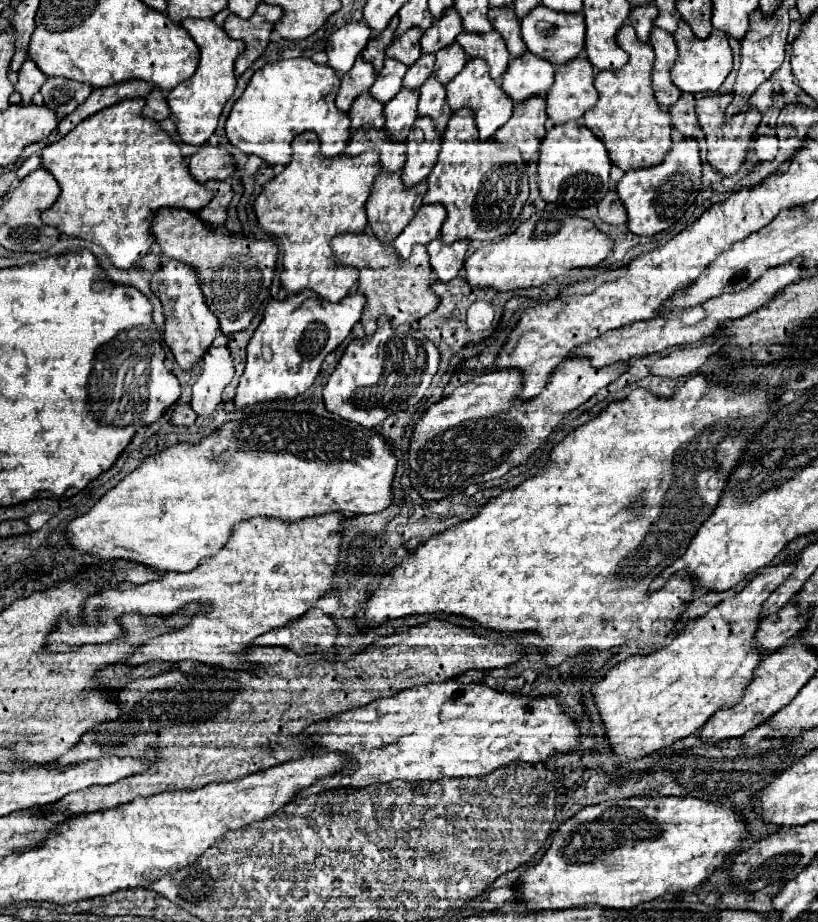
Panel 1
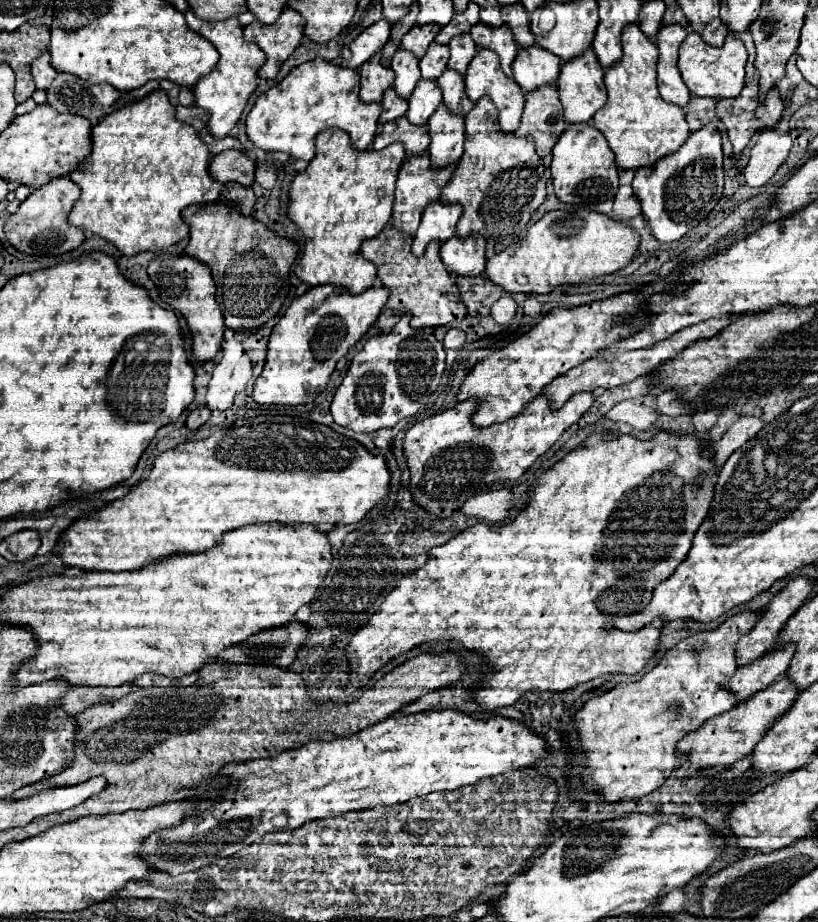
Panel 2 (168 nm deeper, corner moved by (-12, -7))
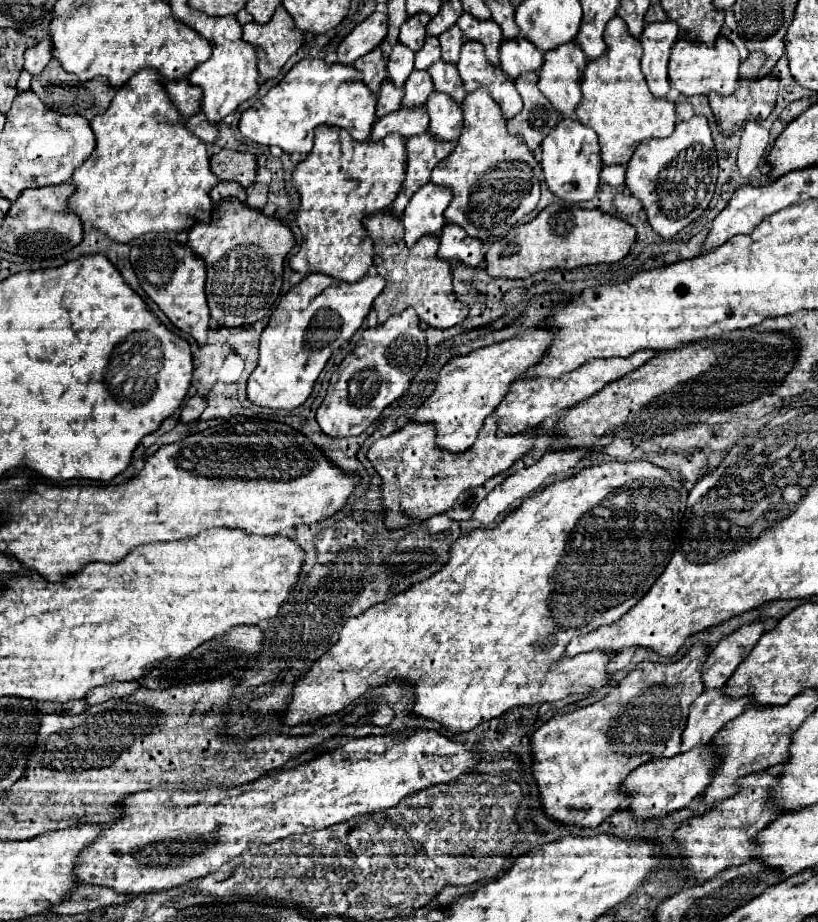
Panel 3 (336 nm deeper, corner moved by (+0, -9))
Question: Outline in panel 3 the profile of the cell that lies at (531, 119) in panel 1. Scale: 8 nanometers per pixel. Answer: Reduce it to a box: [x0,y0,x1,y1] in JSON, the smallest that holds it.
[507,73,559,151]

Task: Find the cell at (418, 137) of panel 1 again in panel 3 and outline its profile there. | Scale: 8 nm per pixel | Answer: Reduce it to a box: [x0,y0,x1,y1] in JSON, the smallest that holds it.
[425,91,463,141]

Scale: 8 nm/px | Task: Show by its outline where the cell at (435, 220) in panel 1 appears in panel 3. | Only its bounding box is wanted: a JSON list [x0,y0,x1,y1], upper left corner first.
[401,183,453,245]

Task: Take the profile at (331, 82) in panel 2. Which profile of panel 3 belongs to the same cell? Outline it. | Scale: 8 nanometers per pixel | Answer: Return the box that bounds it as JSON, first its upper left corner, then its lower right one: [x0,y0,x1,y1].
[239,59,377,155]

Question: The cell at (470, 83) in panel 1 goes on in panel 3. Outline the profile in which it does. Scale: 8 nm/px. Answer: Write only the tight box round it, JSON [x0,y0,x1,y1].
[457,41,521,119]

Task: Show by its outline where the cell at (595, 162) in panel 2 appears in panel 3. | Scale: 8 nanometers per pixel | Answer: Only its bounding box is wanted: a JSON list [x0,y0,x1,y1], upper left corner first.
[541,117,603,201]

